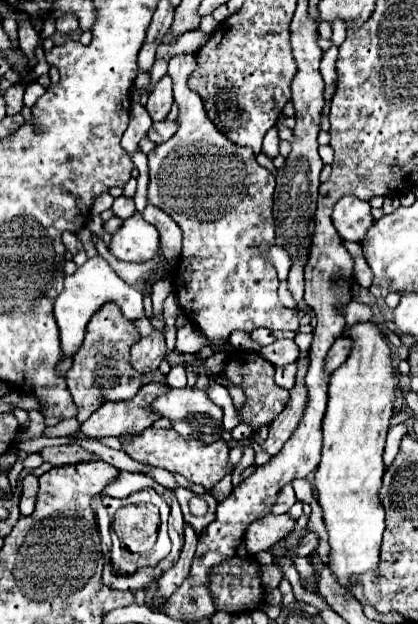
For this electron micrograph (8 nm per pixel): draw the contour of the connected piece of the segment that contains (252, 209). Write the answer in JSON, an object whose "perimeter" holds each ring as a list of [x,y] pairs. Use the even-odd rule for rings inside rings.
{"perimeter":[[[178,54],[168,62],[168,74],[172,78],[174,102],[178,104],[178,132],[164,144],[156,146],[148,154],[150,188],[148,202],[160,206],[182,228],[182,260],[176,266],[172,284],[180,300],[182,312],[192,320],[200,332],[210,340],[214,352],[224,352],[228,336],[234,330],[252,332],[258,326],[270,330],[298,330],[298,314],[288,310],[278,300],[278,278],[272,264],[266,262],[266,252],[274,244],[274,218],[272,218],[272,194],[274,176],[262,168],[252,150],[228,142],[224,134],[208,122],[204,114],[202,98],[188,88],[188,76],[196,68],[194,54]]]}

